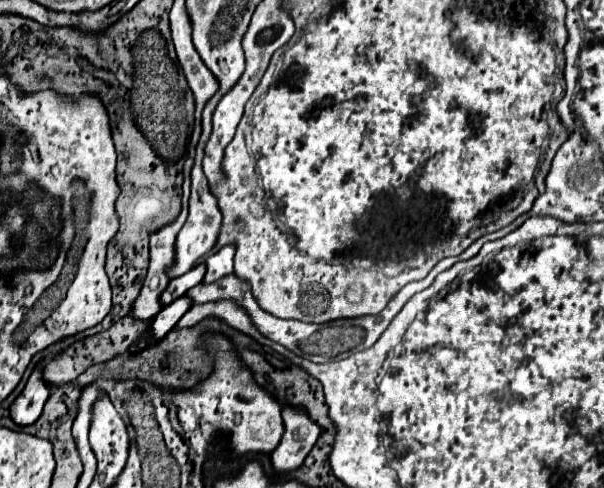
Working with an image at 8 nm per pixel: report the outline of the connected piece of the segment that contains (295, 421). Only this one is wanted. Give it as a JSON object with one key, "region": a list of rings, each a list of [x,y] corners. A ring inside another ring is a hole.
{"region":[[[285,408],[283,422],[285,432],[281,436],[279,446],[271,454],[273,468],[277,472],[289,472],[299,468],[321,434],[321,428],[313,420],[309,420],[303,410]]]}

